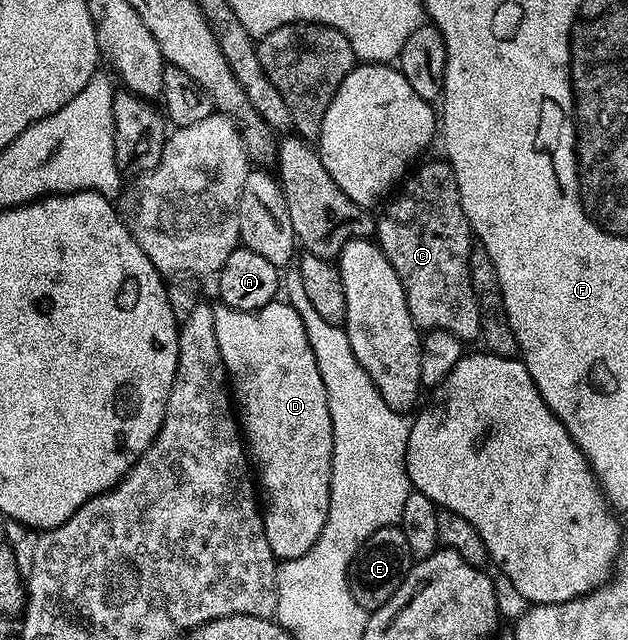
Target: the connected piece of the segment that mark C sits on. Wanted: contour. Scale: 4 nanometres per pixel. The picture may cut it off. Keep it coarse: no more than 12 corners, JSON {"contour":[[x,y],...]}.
{"contour":[[446,159],[378,217],[418,328],[478,341],[473,233]]}

